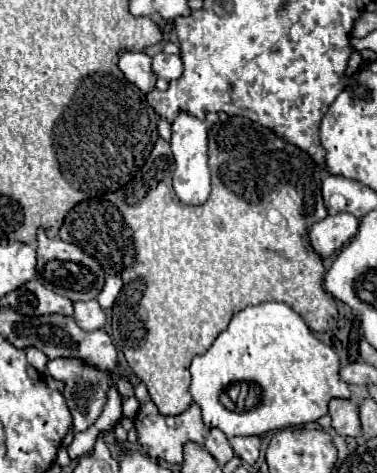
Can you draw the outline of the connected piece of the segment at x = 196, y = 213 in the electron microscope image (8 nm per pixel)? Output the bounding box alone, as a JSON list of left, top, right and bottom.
[58,117,338,415]

